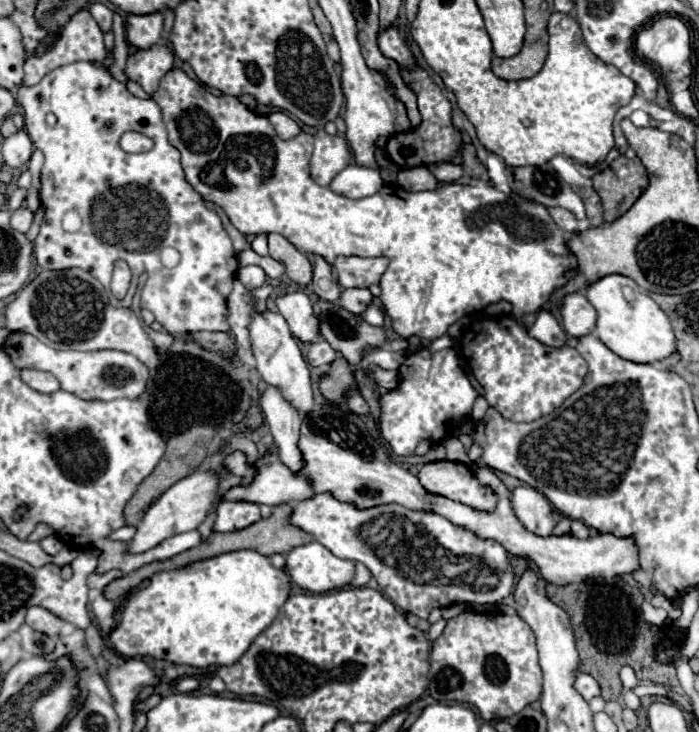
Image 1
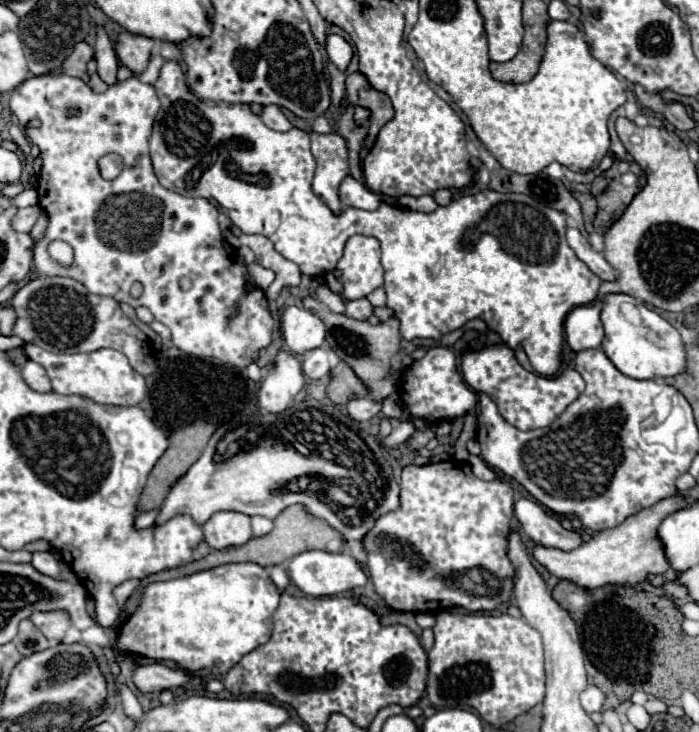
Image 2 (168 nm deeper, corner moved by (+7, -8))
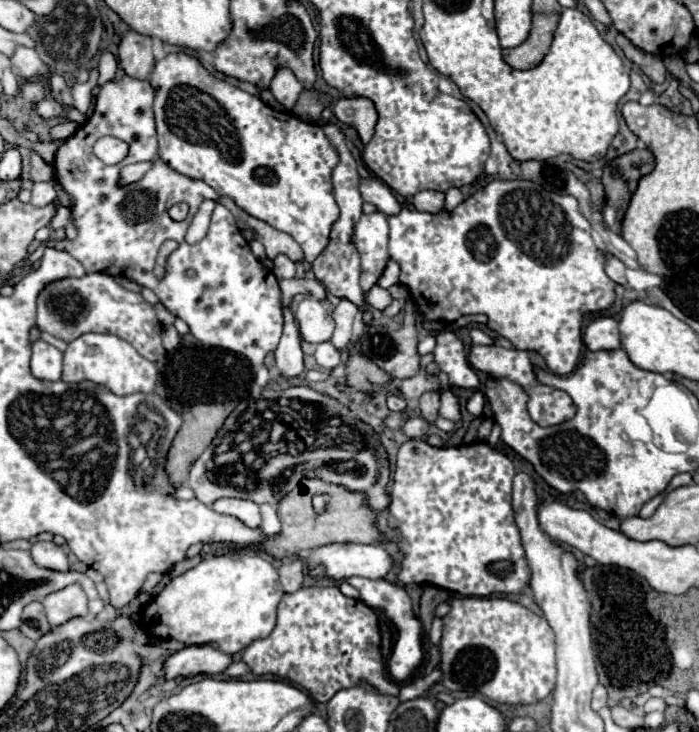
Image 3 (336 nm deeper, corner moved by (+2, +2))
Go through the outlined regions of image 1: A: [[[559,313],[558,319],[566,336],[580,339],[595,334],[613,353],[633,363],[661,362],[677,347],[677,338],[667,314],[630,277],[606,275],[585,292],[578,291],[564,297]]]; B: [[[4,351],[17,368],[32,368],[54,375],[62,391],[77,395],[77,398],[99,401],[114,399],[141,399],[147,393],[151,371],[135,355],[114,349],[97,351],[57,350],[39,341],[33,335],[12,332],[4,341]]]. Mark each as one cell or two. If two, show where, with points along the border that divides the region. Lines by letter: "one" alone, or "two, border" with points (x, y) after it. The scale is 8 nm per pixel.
A: two, border (584, 292), (583, 294), (597, 314), (594, 333)
B: one

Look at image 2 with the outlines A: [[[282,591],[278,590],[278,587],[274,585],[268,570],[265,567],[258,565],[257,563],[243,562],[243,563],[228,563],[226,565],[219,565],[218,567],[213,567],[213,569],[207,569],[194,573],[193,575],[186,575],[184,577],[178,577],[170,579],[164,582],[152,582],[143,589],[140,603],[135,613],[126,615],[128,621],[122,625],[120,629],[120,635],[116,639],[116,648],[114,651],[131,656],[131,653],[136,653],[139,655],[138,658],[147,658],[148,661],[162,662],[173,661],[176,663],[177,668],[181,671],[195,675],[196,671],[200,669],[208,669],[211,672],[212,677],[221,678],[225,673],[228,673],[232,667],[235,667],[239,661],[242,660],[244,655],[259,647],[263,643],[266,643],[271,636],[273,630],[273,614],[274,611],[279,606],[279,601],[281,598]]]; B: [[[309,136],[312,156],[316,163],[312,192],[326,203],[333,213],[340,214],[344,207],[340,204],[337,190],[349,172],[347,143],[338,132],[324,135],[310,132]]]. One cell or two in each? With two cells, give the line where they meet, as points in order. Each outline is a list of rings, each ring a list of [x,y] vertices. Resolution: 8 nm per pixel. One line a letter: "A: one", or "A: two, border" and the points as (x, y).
A: one
B: one

